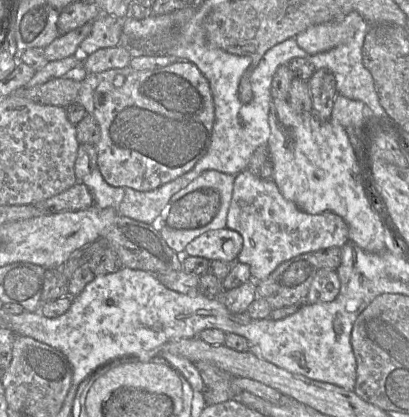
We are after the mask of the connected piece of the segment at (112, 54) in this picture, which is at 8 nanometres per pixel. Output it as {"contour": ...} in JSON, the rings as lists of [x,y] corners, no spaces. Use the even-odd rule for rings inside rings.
{"contour":[[[124,45],[110,48],[102,48],[87,56],[83,61],[83,69],[72,75],[74,79],[81,82],[86,74],[95,74],[115,68],[129,66],[131,55]]]}

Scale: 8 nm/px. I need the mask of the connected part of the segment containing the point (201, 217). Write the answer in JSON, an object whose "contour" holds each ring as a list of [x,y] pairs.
{"contour":[[[213,188],[191,191],[169,206],[165,223],[174,229],[203,227],[218,214],[220,203],[220,194]]]}

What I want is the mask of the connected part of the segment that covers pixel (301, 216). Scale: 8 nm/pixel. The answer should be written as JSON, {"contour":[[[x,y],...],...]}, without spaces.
{"contour":[[[248,169],[235,175],[226,227],[238,232],[243,246],[237,262],[250,267],[254,281],[266,279],[282,262],[305,253],[331,247],[341,248],[348,240],[349,228],[333,212],[309,214],[285,199],[273,179],[261,179]]]}

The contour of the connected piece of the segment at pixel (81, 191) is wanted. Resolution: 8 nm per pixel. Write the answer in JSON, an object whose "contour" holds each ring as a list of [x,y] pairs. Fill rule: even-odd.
{"contour":[[[78,181],[69,189],[55,196],[52,196],[46,200],[37,202],[35,204],[28,204],[28,205],[33,205],[35,208],[42,211],[43,214],[54,214],[60,212],[85,210],[94,204],[95,203],[94,203],[93,196],[89,191],[89,189],[87,188],[87,186],[82,182]]]}

